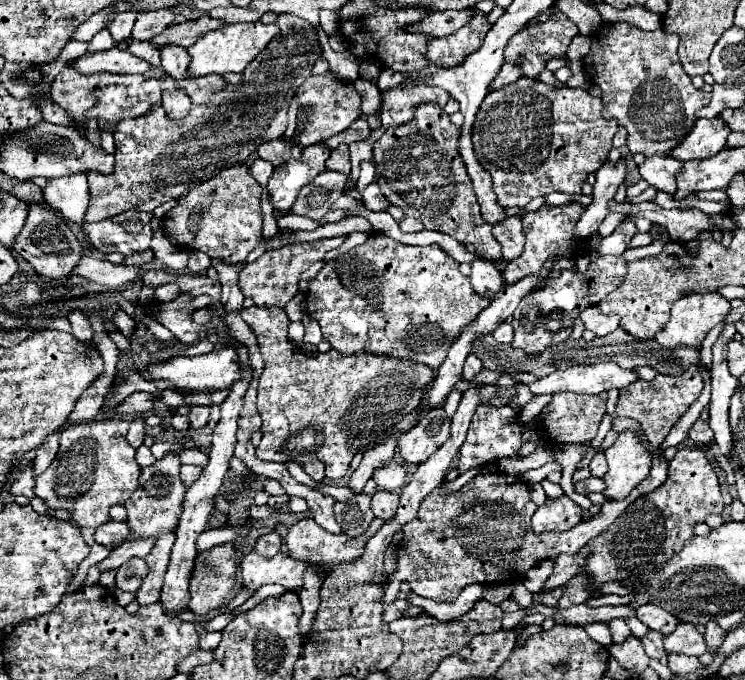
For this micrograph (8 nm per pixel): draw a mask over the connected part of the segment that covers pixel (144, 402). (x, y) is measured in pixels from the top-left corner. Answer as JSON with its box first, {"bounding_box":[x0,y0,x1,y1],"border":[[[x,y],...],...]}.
{"bounding_box":[117,393,155,415],"border":[[[133,393],[125,399],[125,405],[117,407],[117,411],[127,413],[127,415],[143,415],[153,409],[153,399],[155,397],[149,393]]]}

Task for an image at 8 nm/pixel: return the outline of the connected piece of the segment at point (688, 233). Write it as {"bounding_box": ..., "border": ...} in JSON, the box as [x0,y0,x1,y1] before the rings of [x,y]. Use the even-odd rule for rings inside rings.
{"bounding_box":[608,199,717,243],"border":[[[614,199],[608,203],[610,212],[619,212],[623,215],[639,215],[649,219],[651,223],[659,223],[663,227],[667,227],[667,231],[671,233],[673,241],[679,243],[689,243],[691,239],[695,239],[695,235],[703,229],[709,227],[709,231],[715,231],[717,225],[711,223],[709,215],[701,213],[699,209],[663,209],[657,203],[639,203],[639,205],[631,205],[627,201],[617,203]]]}

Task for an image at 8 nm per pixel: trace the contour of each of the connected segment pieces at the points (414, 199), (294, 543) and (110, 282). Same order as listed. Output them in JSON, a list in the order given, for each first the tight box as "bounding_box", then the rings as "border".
[{"bounding_box":[375,103,501,259],"border":[[[433,103],[421,105],[409,123],[389,127],[375,143],[375,181],[393,205],[401,207],[405,215],[419,219],[425,229],[447,233],[461,243],[471,243],[487,259],[501,259],[501,245],[493,237],[491,225],[481,219],[471,179],[457,151],[457,137],[459,127],[451,125],[443,109]]]},{"bounding_box":[285,517,383,565],"border":[[[375,517],[371,521],[371,527],[365,531],[365,535],[353,539],[345,533],[333,535],[323,527],[319,527],[313,519],[303,519],[289,529],[285,537],[285,545],[289,549],[289,555],[293,555],[293,559],[305,559],[305,561],[313,559],[315,563],[335,565],[335,563],[351,561],[359,557],[365,549],[367,539],[381,525],[383,525],[383,519]]]},{"bounding_box":[73,255,141,287],"border":[[[83,255],[77,267],[73,269],[73,275],[81,275],[85,279],[91,279],[103,287],[119,287],[133,283],[141,277],[141,267],[137,265],[123,265],[123,263],[111,263],[111,261],[97,261],[89,255]]]}]

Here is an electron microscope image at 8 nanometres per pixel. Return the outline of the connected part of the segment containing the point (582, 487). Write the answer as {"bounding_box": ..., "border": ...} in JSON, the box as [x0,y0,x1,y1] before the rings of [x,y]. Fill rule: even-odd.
{"bounding_box":[573,477,605,495],"border":[[[589,477],[589,479],[585,479],[585,481],[575,483],[573,487],[575,487],[575,491],[577,491],[577,493],[587,495],[587,493],[595,493],[595,491],[599,491],[599,493],[601,493],[601,491],[605,489],[605,483],[603,483],[601,479],[597,479],[597,477]]]}

